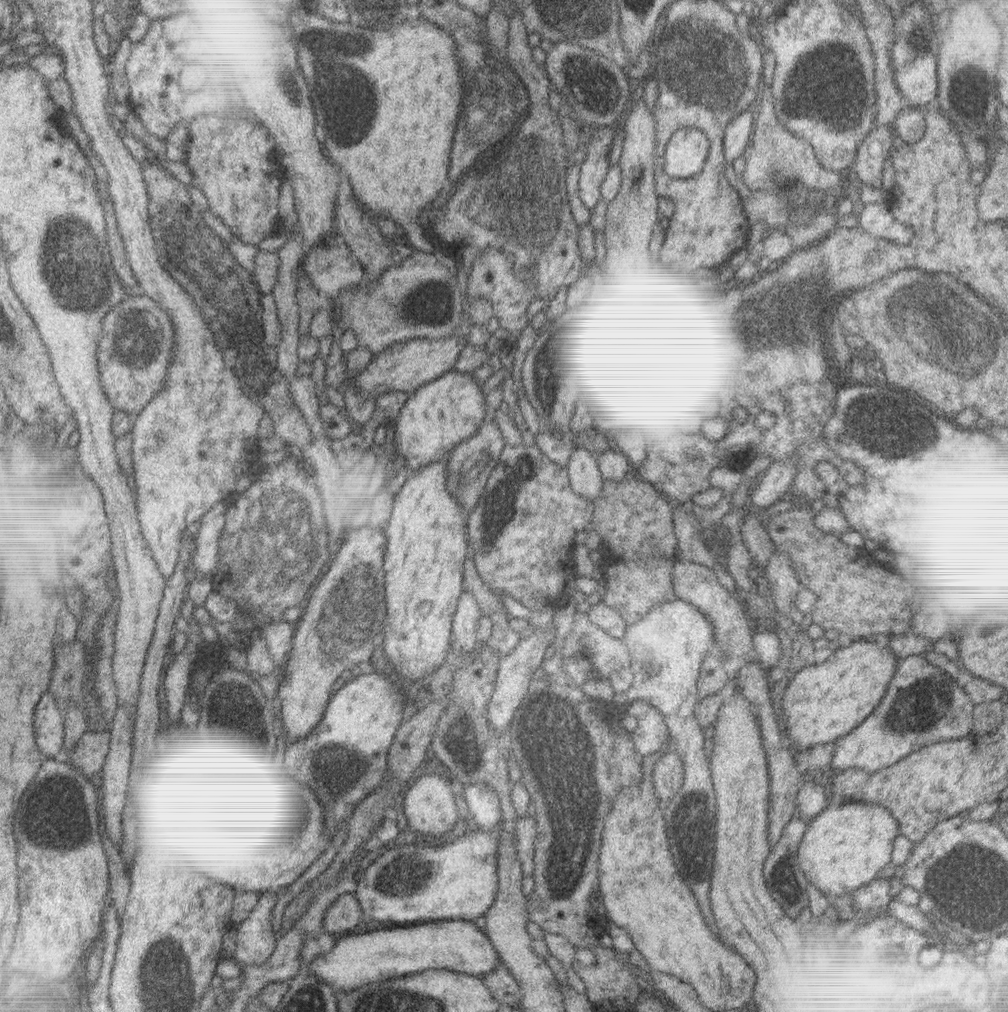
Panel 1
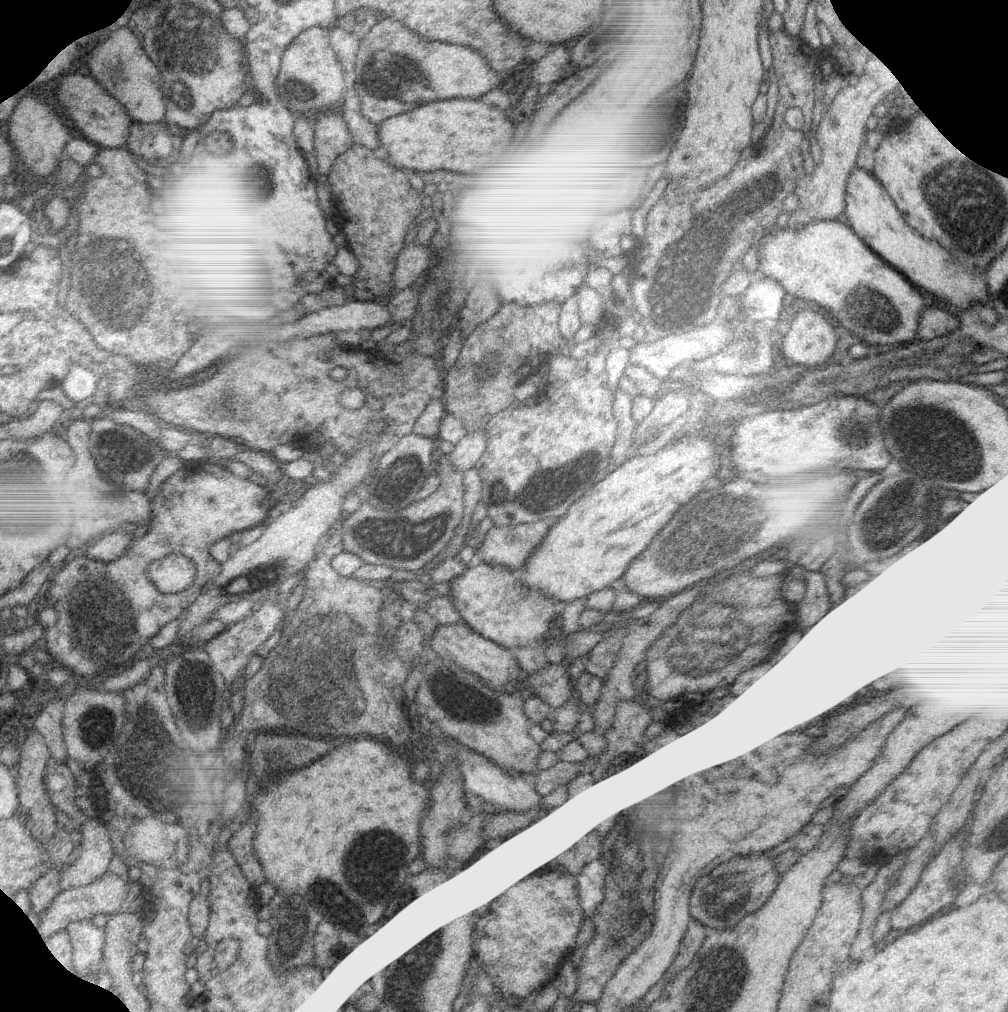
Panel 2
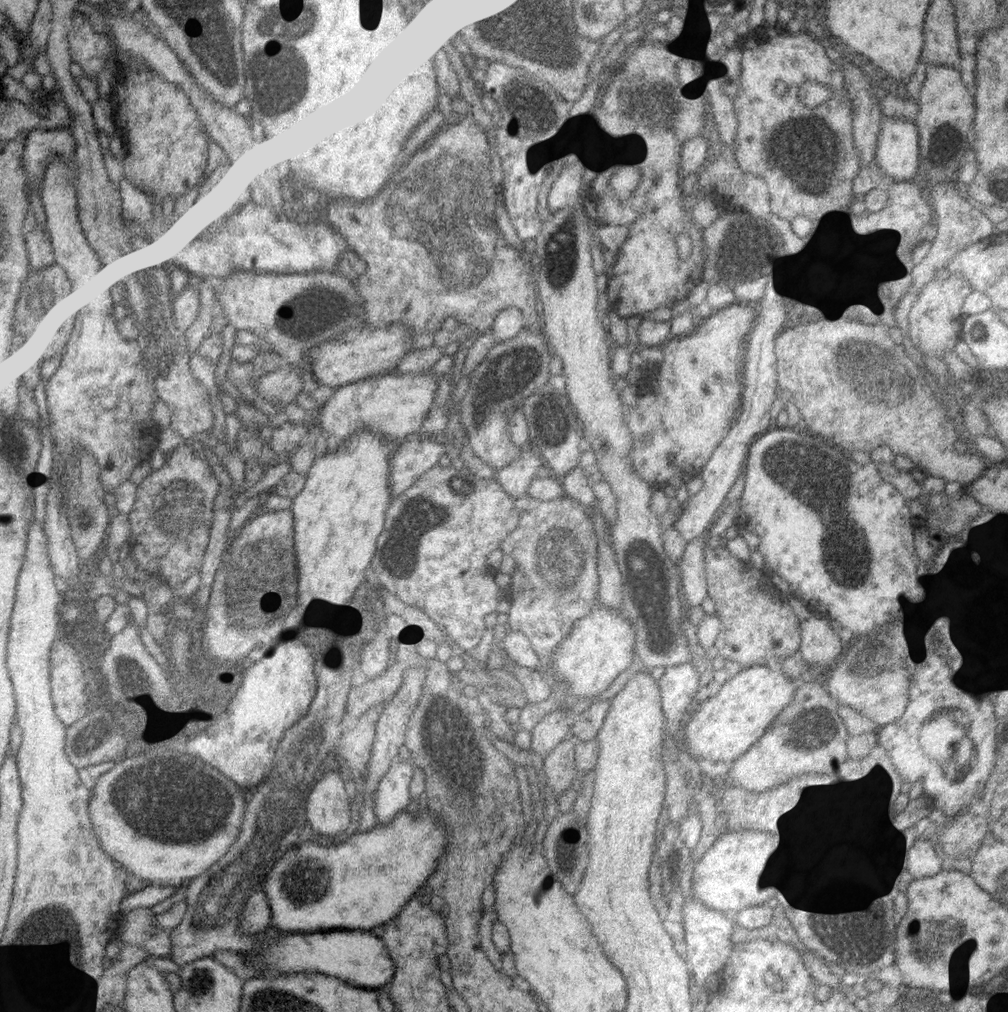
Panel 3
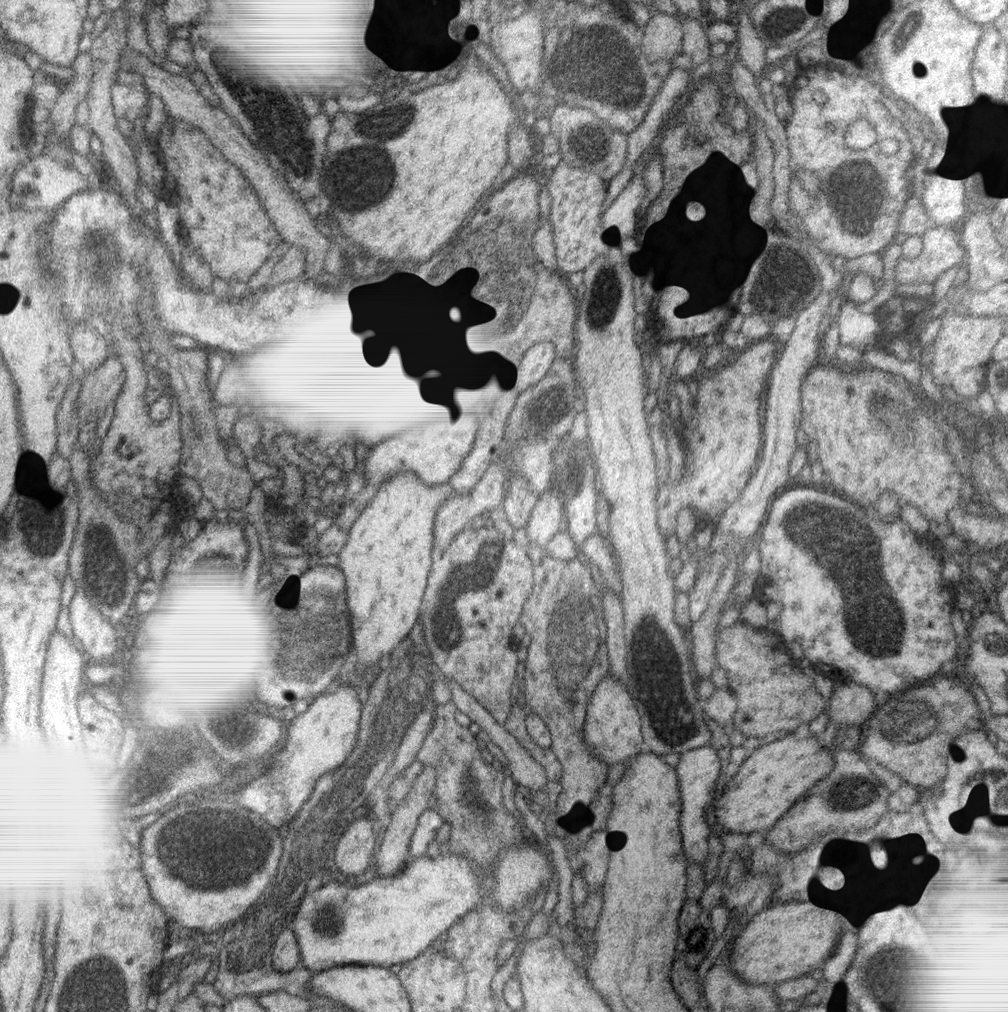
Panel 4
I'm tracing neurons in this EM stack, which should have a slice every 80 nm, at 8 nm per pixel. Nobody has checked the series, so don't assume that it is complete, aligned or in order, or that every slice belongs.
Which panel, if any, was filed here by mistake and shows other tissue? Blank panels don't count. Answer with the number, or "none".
none

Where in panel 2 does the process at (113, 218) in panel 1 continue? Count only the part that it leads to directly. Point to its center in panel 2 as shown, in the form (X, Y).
(694, 934)

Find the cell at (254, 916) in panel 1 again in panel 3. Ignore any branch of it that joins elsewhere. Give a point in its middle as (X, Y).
(138, 929)

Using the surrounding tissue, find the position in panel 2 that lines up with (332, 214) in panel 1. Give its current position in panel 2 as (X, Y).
(462, 810)

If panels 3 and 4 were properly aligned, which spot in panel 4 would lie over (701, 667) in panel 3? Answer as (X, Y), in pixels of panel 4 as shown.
(713, 748)

